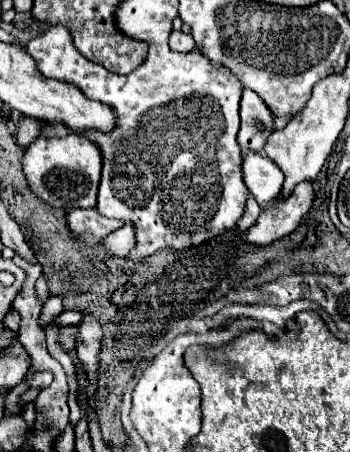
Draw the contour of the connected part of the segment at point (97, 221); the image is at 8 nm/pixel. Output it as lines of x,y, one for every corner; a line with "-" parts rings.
96,207
72,209
68,213
68,223
70,223
70,231
76,235
82,235
84,243
90,247
96,245
98,241
104,241
104,237
108,237
112,231
116,231
118,227
124,225
118,219
108,219
108,217
100,215

